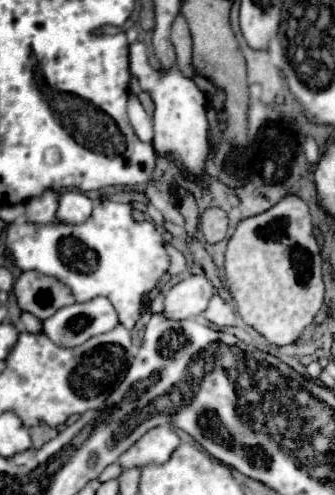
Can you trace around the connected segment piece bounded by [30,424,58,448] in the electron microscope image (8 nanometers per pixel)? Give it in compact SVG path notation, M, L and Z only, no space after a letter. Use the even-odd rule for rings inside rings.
M38 424L38 428L32 428L30 430L30 436L32 436L32 442L34 442L34 448L40 448L46 440L54 438L58 432L46 424Z

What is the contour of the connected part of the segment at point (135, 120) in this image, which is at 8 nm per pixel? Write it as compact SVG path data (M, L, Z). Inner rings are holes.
M130 94L130 100L128 100L128 118L130 118L130 124L136 132L136 136L142 140L142 142L152 142L154 140L154 130L152 130L152 118L144 112L144 108L140 106L140 102L136 100L134 94Z

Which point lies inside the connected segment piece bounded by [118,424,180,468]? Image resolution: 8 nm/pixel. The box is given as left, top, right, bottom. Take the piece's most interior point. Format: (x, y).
(155, 447)

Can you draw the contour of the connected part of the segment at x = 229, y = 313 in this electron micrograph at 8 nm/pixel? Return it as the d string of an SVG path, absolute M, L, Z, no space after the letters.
M216 294L216 296L210 300L210 304L208 304L206 312L204 312L204 318L206 318L208 322L224 328L224 326L234 326L234 322L236 322L236 312L234 312L234 308L232 308L224 298L220 298L220 296Z

